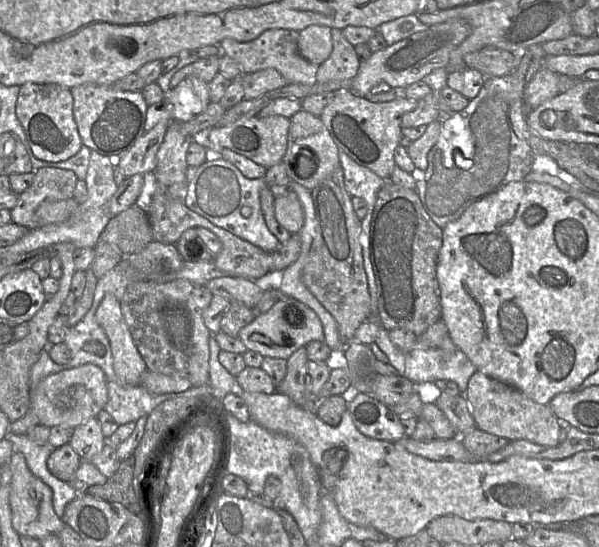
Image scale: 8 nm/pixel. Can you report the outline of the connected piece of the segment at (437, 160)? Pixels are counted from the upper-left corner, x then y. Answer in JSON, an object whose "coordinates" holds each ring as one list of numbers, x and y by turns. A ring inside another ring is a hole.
{"coordinates":[[510,74,503,77,485,77,480,92,469,101,465,109,442,118,439,139,428,154,425,177,416,182,416,191,424,209,440,228,443,229,449,222,459,219,472,204,508,183,525,180,532,171,533,150,525,140,516,135,510,123,512,100,517,100,517,92,512,86]]}

